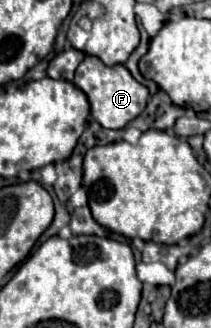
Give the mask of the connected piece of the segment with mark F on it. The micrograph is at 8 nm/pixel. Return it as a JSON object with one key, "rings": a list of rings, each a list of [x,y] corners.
{"rings":[[[86,56],[80,66],[76,68],[74,84],[86,92],[90,106],[92,106],[92,116],[104,126],[104,128],[124,128],[128,122],[132,122],[148,102],[148,88],[140,84],[126,66],[116,64],[116,66],[106,66],[100,58],[96,56]]]}

